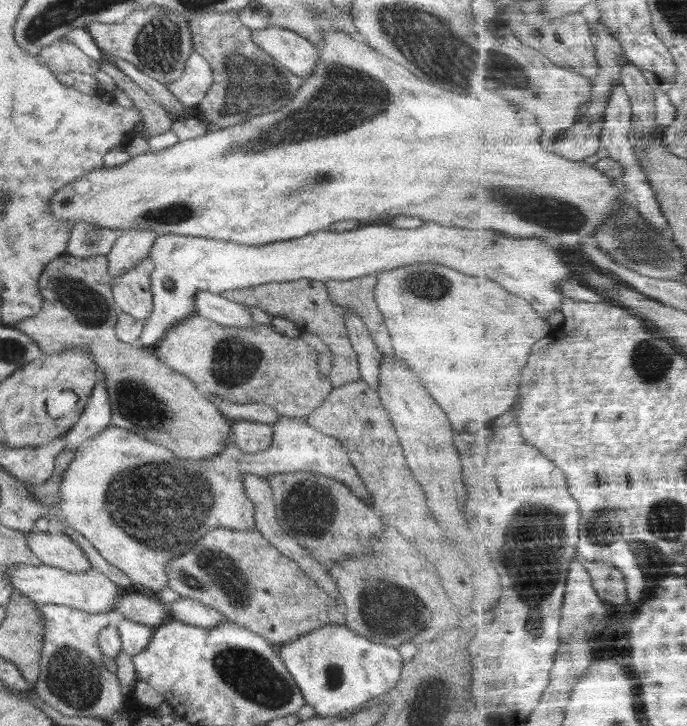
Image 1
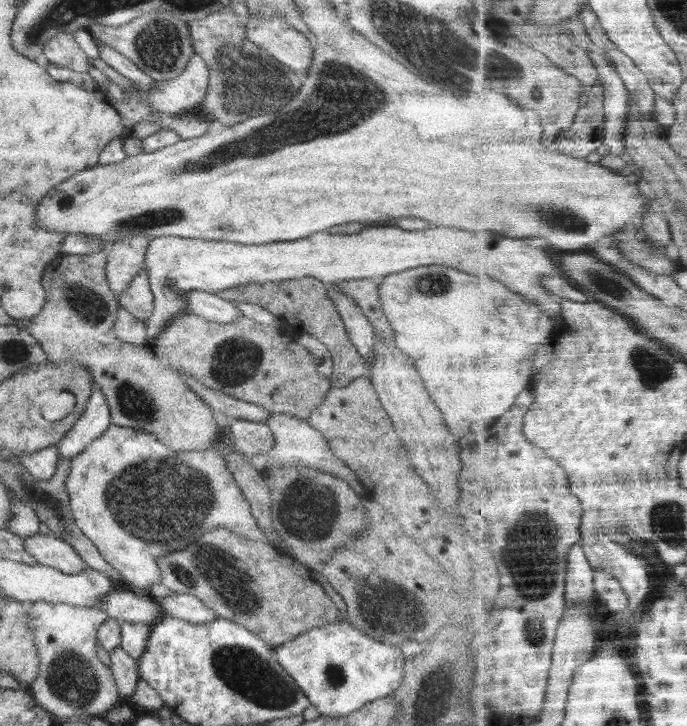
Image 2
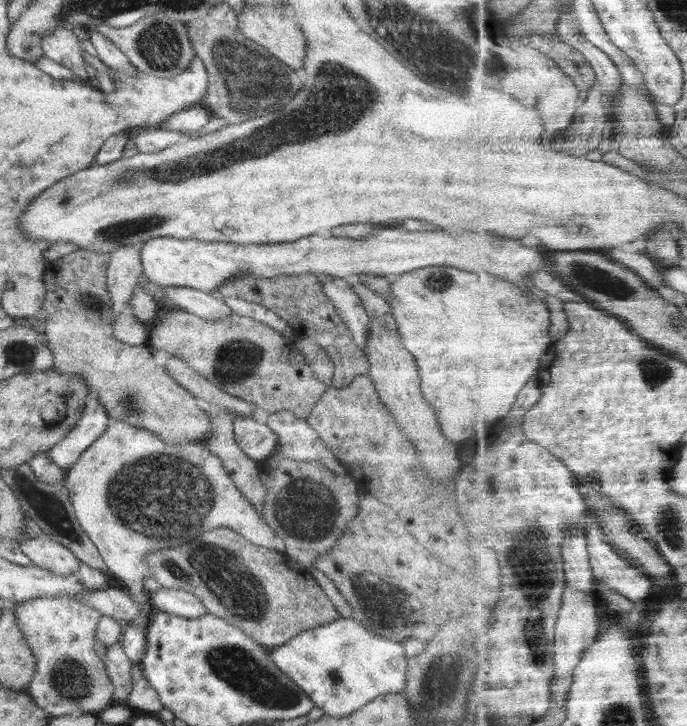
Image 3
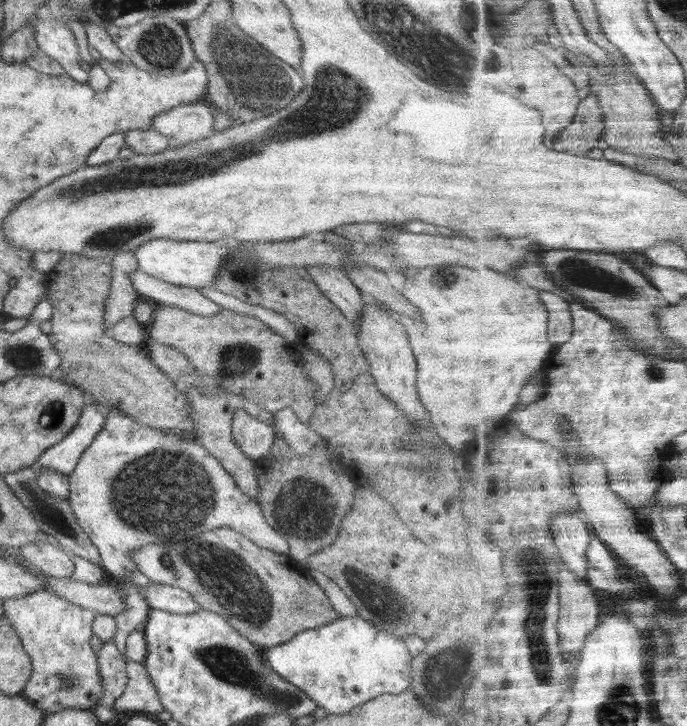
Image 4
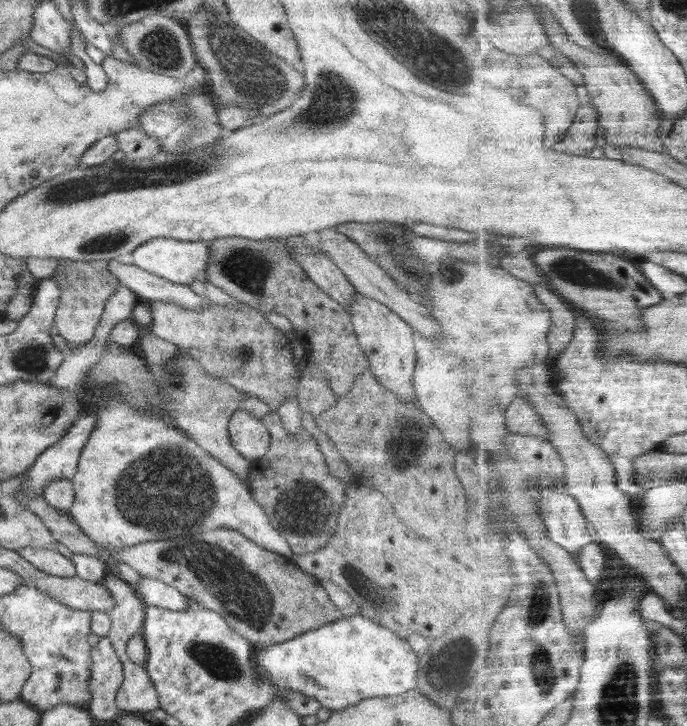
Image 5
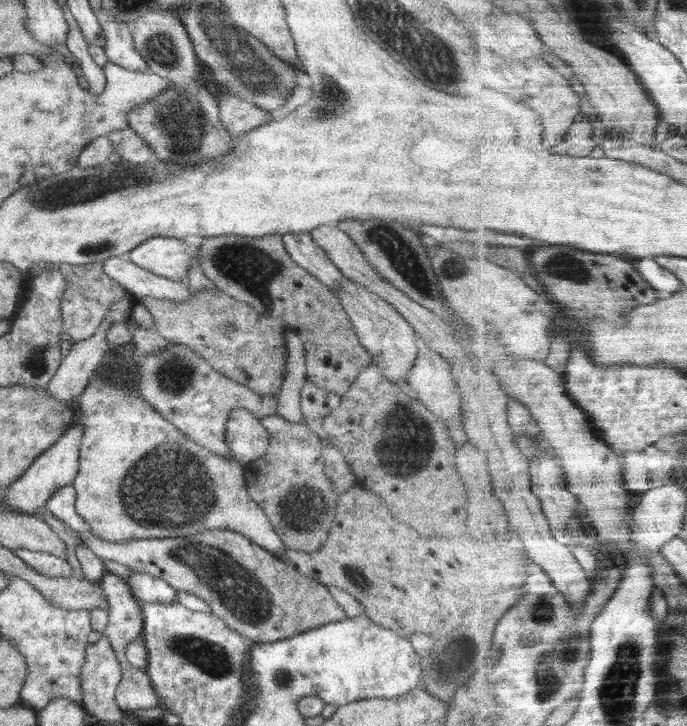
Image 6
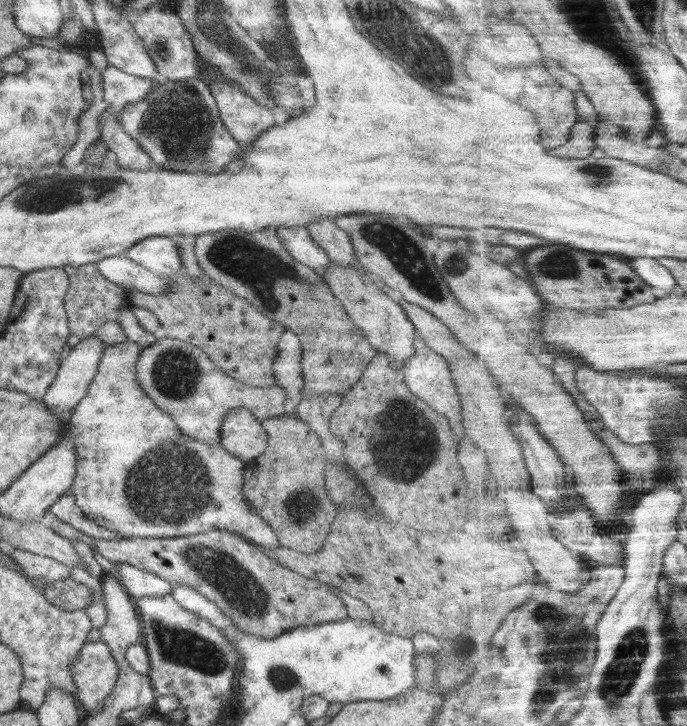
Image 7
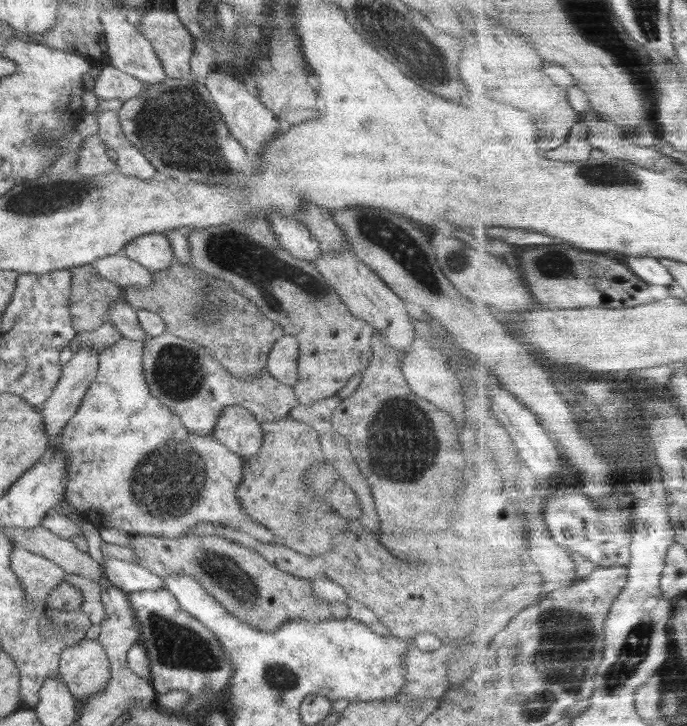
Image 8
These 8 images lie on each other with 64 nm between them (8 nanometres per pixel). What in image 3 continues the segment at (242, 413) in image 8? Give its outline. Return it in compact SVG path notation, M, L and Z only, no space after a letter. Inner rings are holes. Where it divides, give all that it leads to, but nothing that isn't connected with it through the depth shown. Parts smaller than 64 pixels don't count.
M233 417L233 434L240 450L252 460L266 459L276 448L278 438L266 422L255 417Z

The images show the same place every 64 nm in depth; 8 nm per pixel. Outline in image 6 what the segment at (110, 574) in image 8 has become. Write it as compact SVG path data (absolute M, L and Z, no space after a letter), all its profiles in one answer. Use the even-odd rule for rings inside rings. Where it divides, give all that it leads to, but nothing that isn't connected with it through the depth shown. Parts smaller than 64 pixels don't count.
M131 570L131 576L124 578L131 592L140 602L174 605L179 602L177 591L164 580Z

